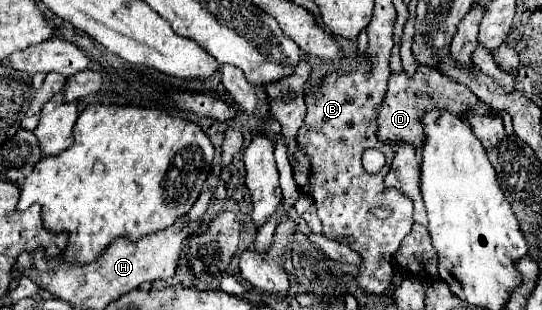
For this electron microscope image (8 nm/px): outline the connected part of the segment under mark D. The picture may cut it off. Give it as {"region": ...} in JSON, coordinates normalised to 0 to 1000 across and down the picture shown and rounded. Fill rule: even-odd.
{"region":[[[769,219],[769,239],[762,252],[751,252],[747,232],[740,239],[721,239],[718,252],[718,284],[710,303],[710,323],[699,348],[696,394],[699,394],[699,452],[714,465],[736,465],[751,458],[762,477],[780,471],[784,432],[780,432],[780,400],[777,381],[792,355],[828,355],[832,368],[843,368],[858,387],[865,361],[873,368],[906,368],[906,342],[884,323],[858,271],[847,271],[825,245],[817,245],[810,226],[799,219]]]}

